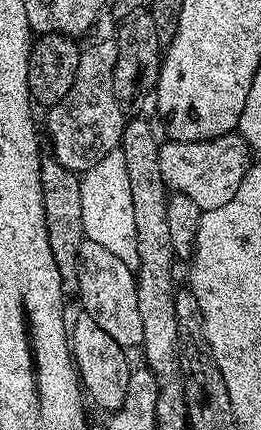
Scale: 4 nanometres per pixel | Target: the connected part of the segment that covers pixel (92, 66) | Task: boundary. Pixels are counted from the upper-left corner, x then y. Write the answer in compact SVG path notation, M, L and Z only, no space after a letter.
M114 41L95 42L88 50L86 47L79 55L73 88L65 92L65 100L46 111L50 153L65 168L76 172L88 170L101 156L120 149L125 115L117 104L117 96L113 96L113 64L117 64Z

